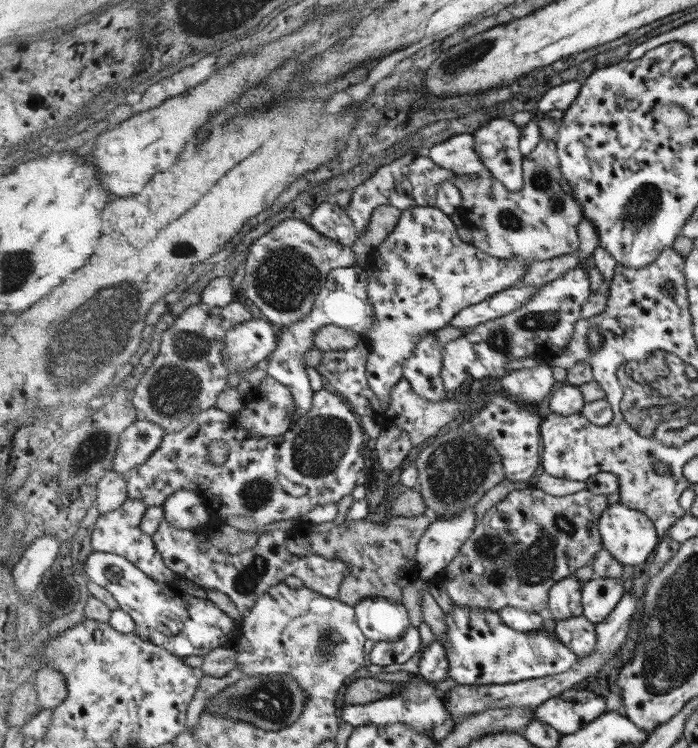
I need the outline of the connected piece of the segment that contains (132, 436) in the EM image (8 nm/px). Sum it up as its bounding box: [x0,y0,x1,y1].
[111,417,166,476]

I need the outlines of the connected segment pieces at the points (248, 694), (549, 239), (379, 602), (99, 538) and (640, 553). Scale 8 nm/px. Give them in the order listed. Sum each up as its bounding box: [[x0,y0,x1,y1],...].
[[205,674,307,731],[453,138,585,263],[353,596,412,643],[91,498,181,586],[599,504,660,566]]

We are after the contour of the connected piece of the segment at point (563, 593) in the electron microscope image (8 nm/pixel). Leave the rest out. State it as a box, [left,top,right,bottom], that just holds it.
[548,575,584,620]

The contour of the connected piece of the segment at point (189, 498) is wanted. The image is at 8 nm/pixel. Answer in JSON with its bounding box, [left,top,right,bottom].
[163,488,209,530]

